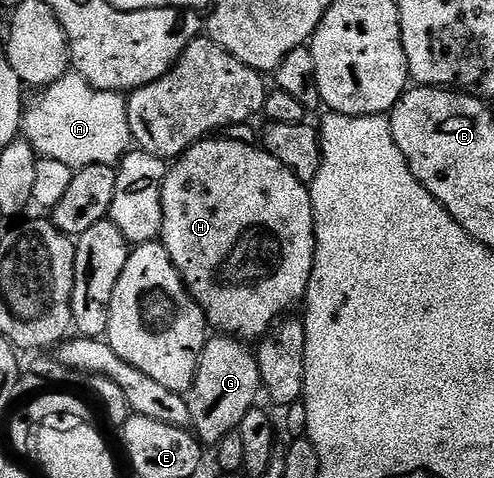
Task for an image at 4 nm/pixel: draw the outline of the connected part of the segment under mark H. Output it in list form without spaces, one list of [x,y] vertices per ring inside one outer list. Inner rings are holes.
[[[224,138],[200,140],[198,144],[188,148],[168,167],[167,177],[163,179],[163,189],[161,190],[161,214],[163,217],[161,218],[159,240],[165,246],[169,258],[173,258],[173,266],[177,266],[189,294],[197,302],[197,306],[205,314],[208,325],[216,333],[230,336],[240,342],[252,342],[251,340],[255,339],[258,341],[275,327],[280,318],[286,317],[290,313],[287,311],[298,300],[300,303],[306,297],[315,261],[315,219],[313,218],[311,190],[308,185],[300,182],[297,174],[293,174],[293,170],[289,170],[289,166],[281,166],[281,162],[277,162],[277,158],[264,152],[262,147],[229,141]]]

